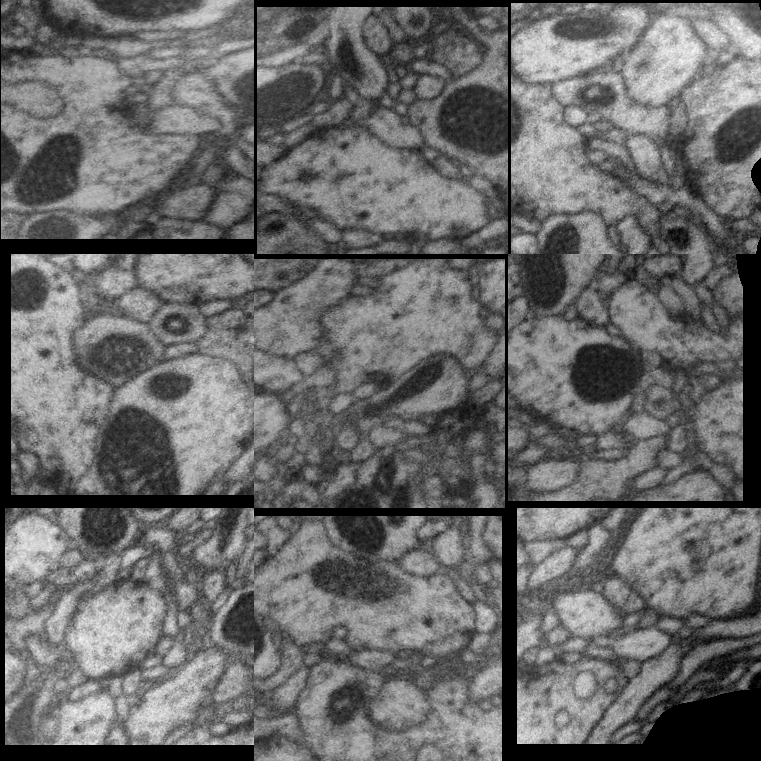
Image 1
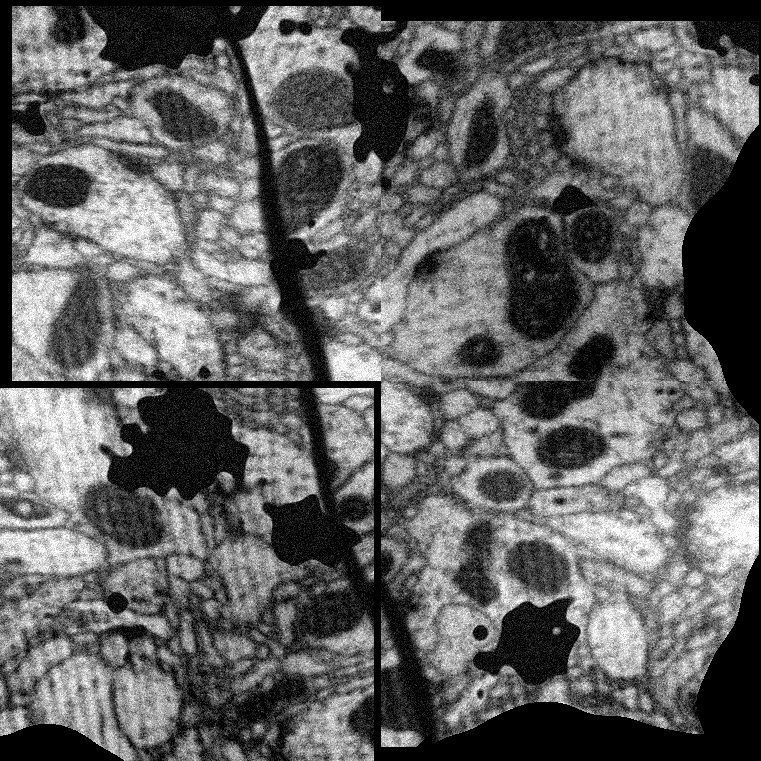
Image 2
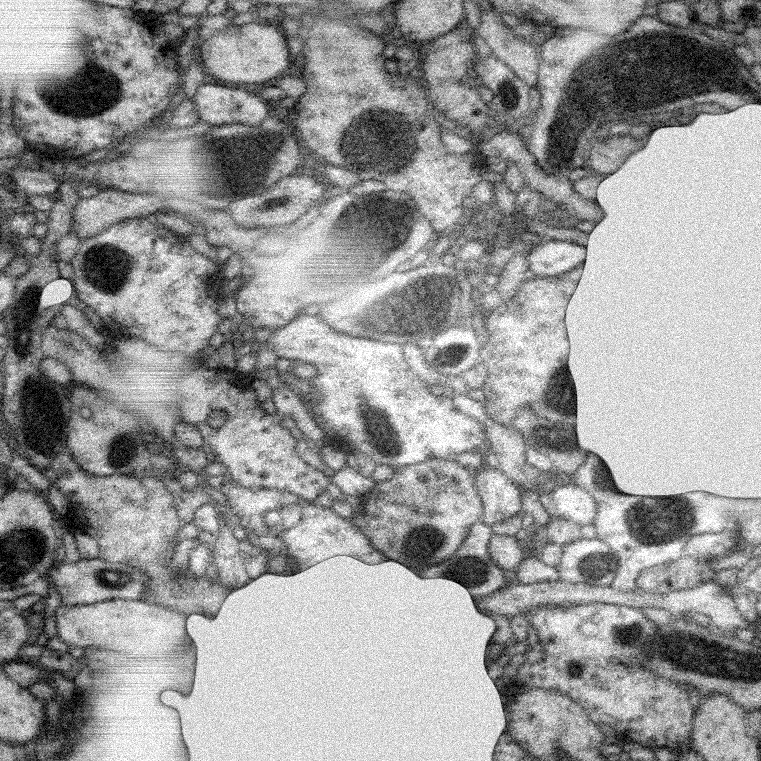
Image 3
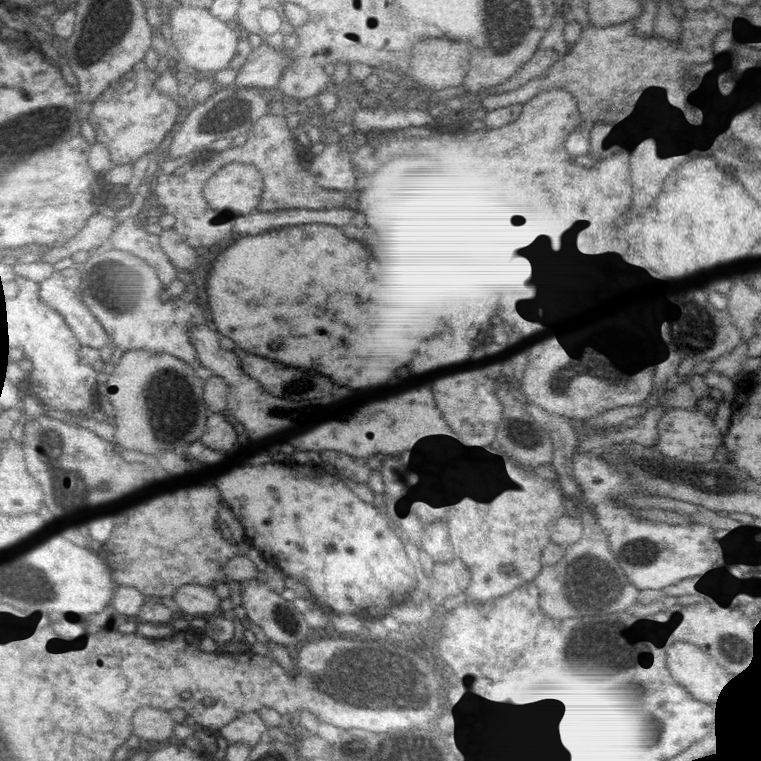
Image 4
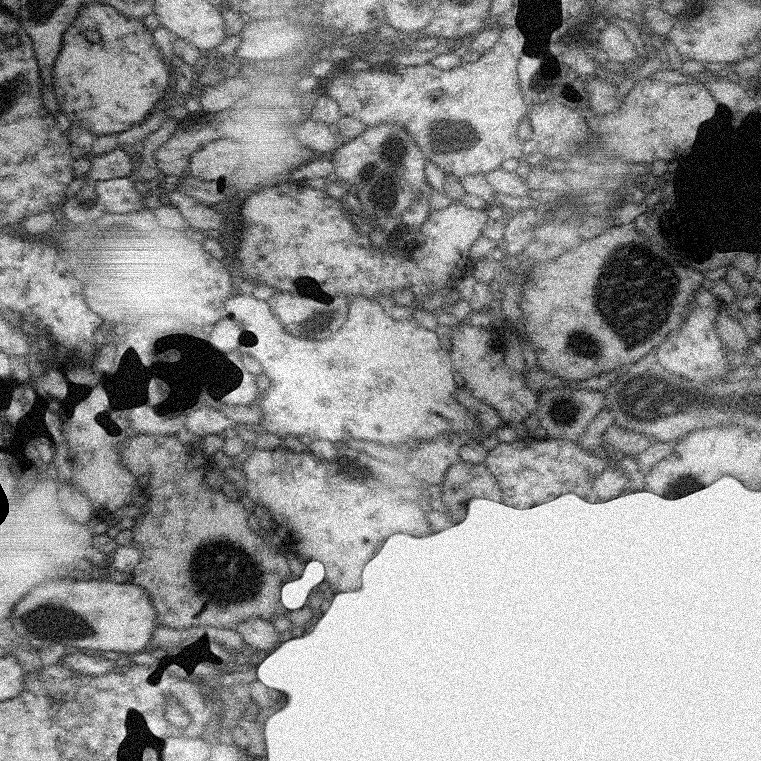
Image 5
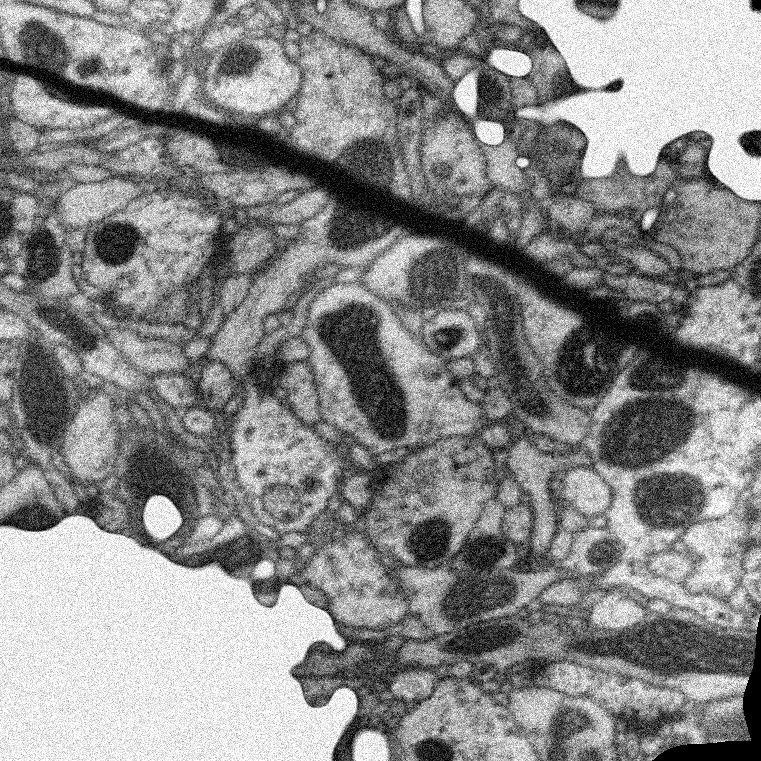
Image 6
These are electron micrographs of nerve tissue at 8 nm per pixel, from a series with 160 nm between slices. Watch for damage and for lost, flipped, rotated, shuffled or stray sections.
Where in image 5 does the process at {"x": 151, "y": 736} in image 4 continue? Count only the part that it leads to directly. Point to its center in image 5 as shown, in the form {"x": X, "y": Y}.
{"x": 175, "y": 754}

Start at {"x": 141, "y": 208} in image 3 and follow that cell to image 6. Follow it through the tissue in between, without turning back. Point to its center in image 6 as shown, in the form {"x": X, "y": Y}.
{"x": 86, "y": 204}

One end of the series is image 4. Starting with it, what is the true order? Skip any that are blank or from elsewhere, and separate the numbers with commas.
4, 5, 1, 2, 3, 6

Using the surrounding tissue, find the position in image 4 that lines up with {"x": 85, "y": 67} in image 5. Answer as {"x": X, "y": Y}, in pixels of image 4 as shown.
{"x": 113, "y": 107}

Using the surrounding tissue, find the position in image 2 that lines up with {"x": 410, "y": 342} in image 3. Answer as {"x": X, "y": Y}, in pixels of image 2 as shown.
{"x": 330, "y": 303}

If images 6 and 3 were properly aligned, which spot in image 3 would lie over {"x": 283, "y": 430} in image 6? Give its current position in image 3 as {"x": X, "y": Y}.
{"x": 278, "y": 441}

